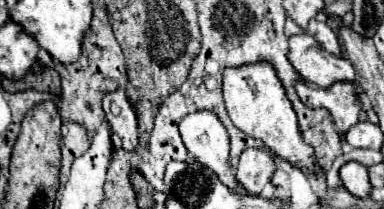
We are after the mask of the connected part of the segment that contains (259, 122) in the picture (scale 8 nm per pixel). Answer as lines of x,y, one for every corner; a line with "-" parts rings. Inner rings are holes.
258,62
252,66
224,70
224,102
226,102
230,120
244,134
248,134
256,140
262,140
262,144
272,154
294,164
296,168
306,170
310,174
320,172
314,150
312,150
312,146
308,146
302,140
302,134
300,134
300,128
296,122
296,112
292,110
292,104
288,102
286,92
280,86
280,80
276,78
276,70
272,70
272,66
268,66
268,62

